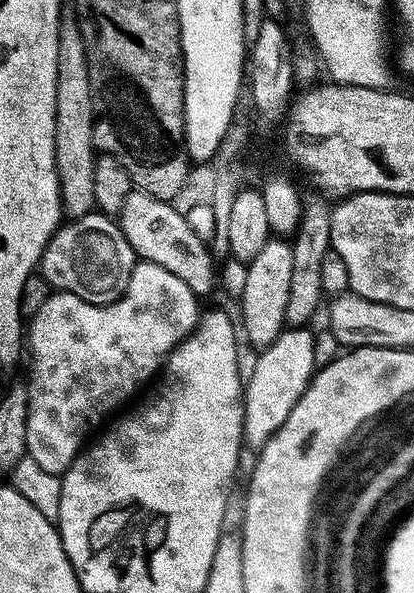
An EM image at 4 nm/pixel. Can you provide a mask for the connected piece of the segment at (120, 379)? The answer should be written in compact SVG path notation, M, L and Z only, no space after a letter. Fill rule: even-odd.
M146 262L136 263L125 294L109 306L93 306L72 292L50 295L41 310L37 310L29 320L31 405L27 423L27 456L35 460L41 470L49 470L49 474L62 477L84 451L87 435L110 412L129 403L154 376L156 379L167 367L167 360L176 348L195 333L201 319L199 304L200 297L188 284L181 282L177 274L169 274L169 270Z

